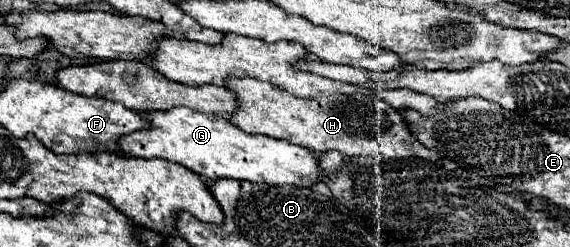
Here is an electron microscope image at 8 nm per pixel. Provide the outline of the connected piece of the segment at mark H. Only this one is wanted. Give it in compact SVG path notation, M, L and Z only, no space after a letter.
M233 78L227 80L225 86L241 100L229 120L249 134L287 140L317 154L337 150L347 156L383 156L391 160L425 158L437 162L437 152L425 148L413 132L409 132L403 116L375 96L333 94L325 98L297 98L275 84L255 78Z

